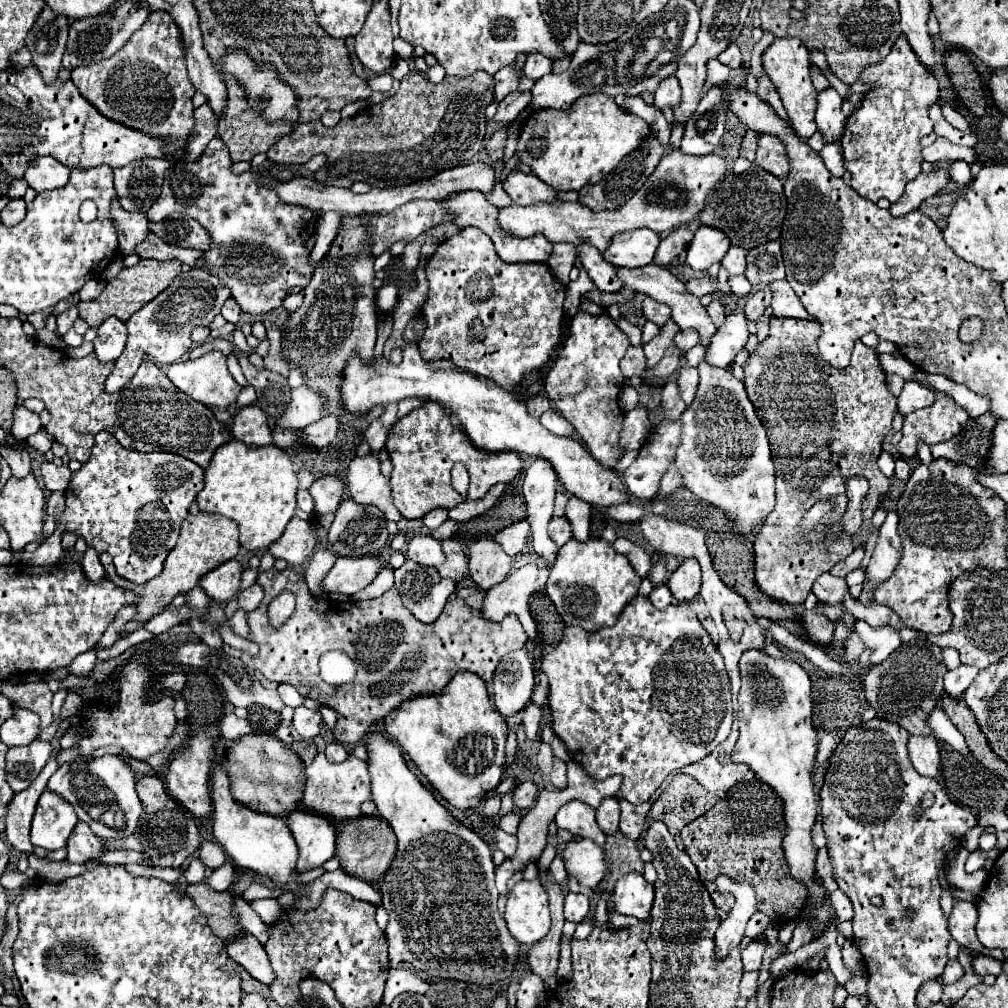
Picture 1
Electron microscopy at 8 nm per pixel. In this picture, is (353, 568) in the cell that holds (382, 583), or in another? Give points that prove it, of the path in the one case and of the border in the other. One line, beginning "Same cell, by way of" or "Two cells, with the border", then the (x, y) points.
Two cells, with the border (351, 596), (365, 589), (376, 578), (381, 568), (383, 568)

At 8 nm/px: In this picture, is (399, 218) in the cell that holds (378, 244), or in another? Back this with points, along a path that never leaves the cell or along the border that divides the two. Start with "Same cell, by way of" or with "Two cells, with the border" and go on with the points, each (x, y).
Same cell, by way of (396, 229)

